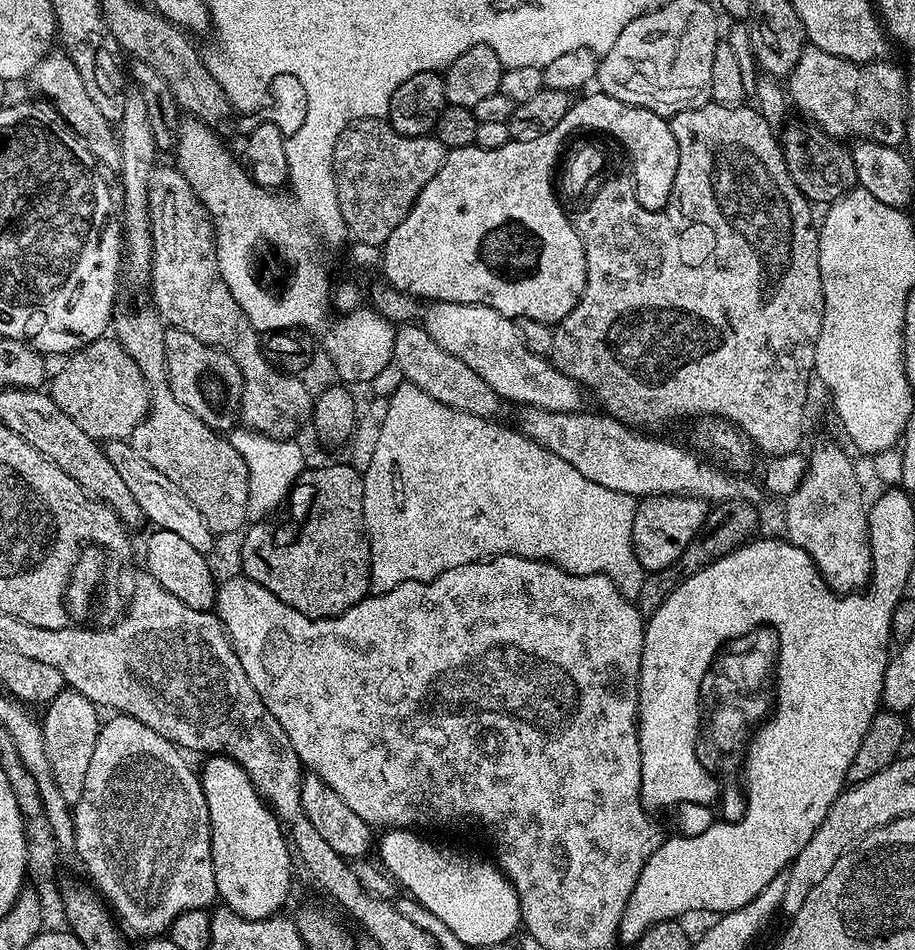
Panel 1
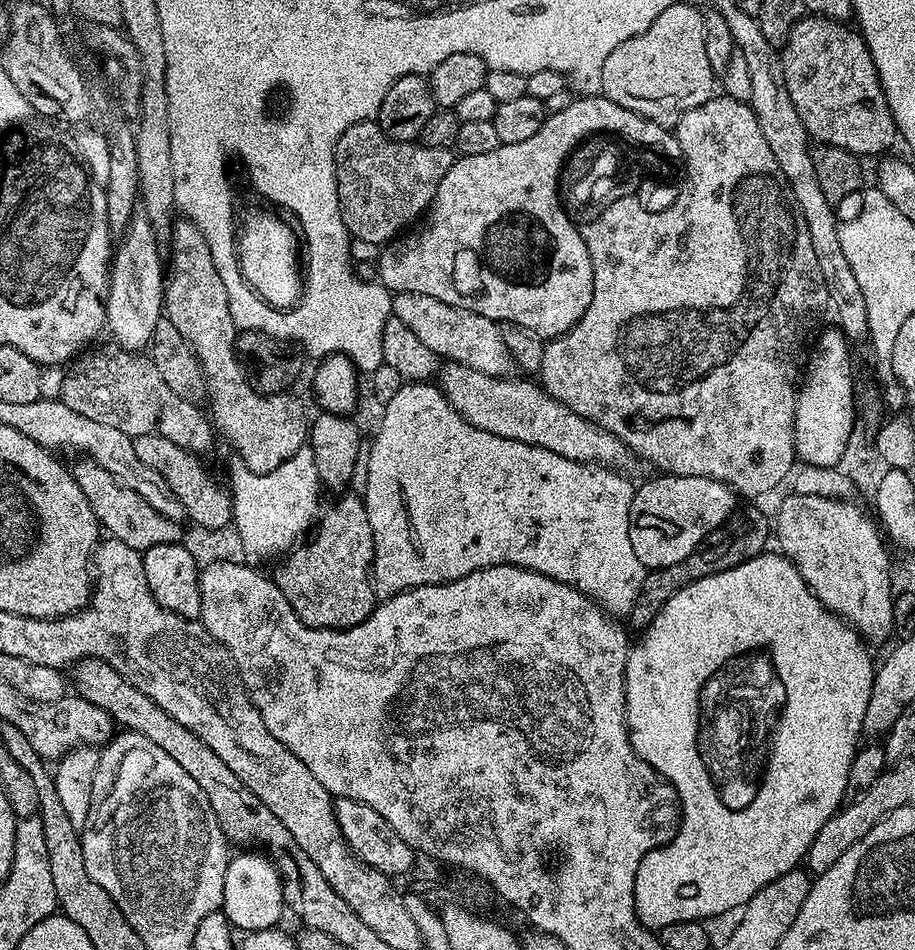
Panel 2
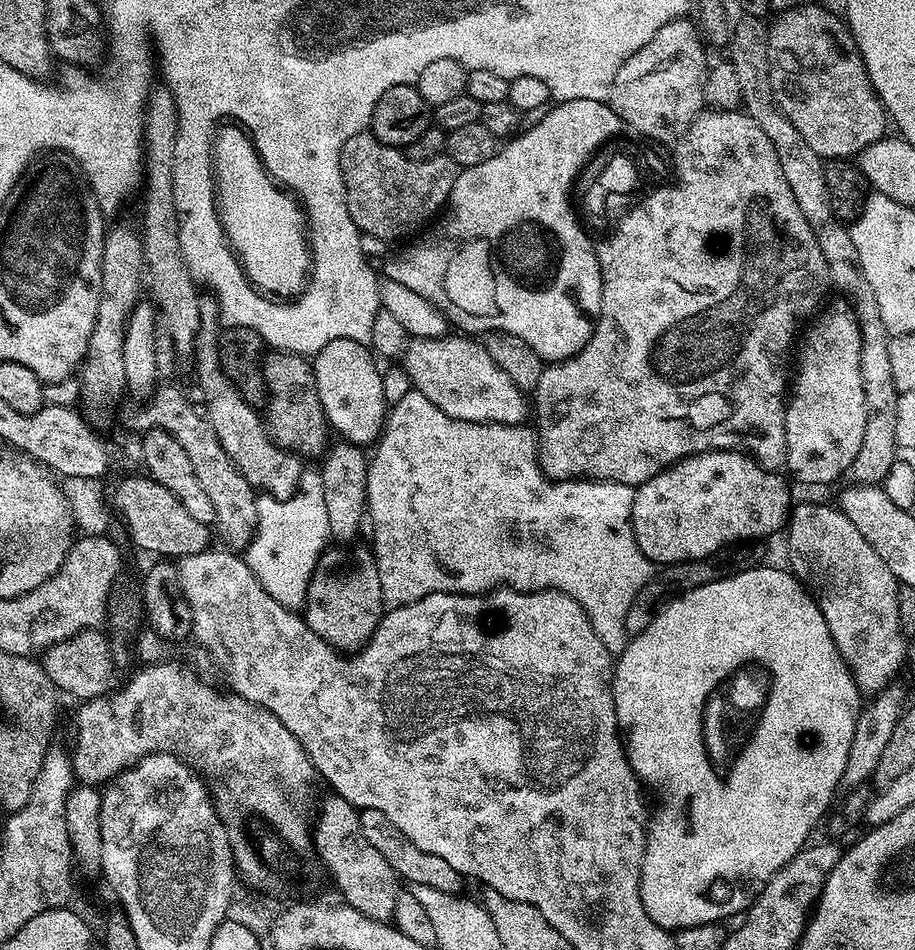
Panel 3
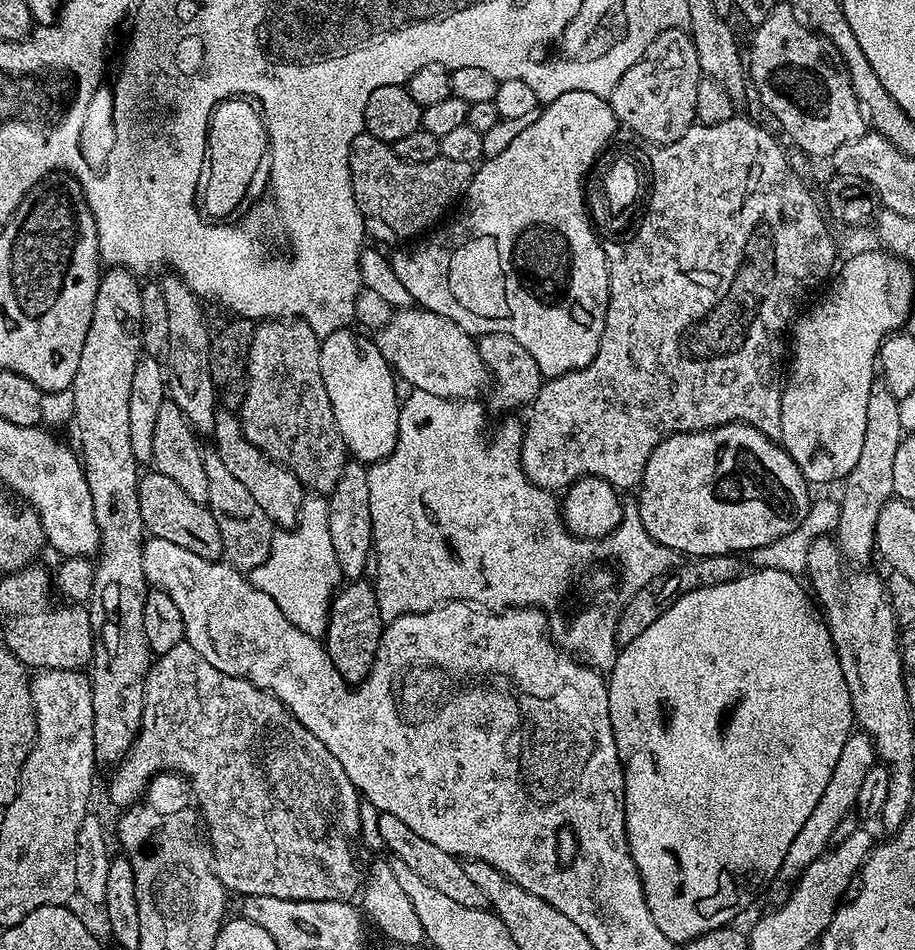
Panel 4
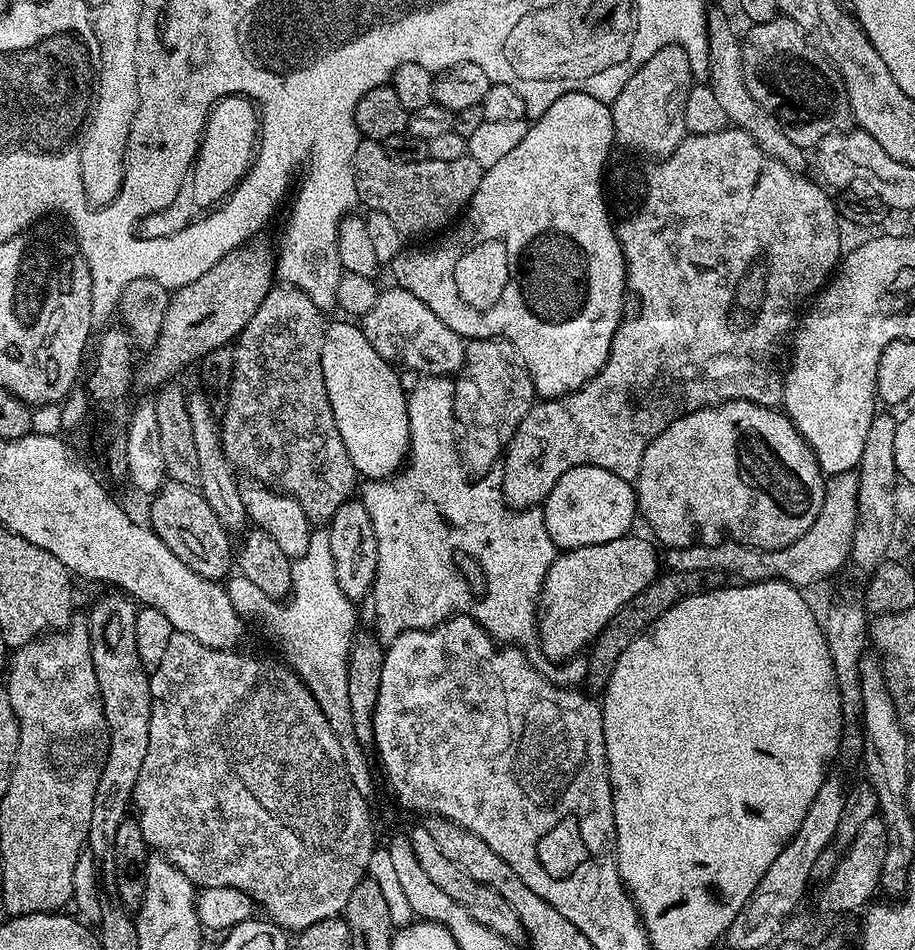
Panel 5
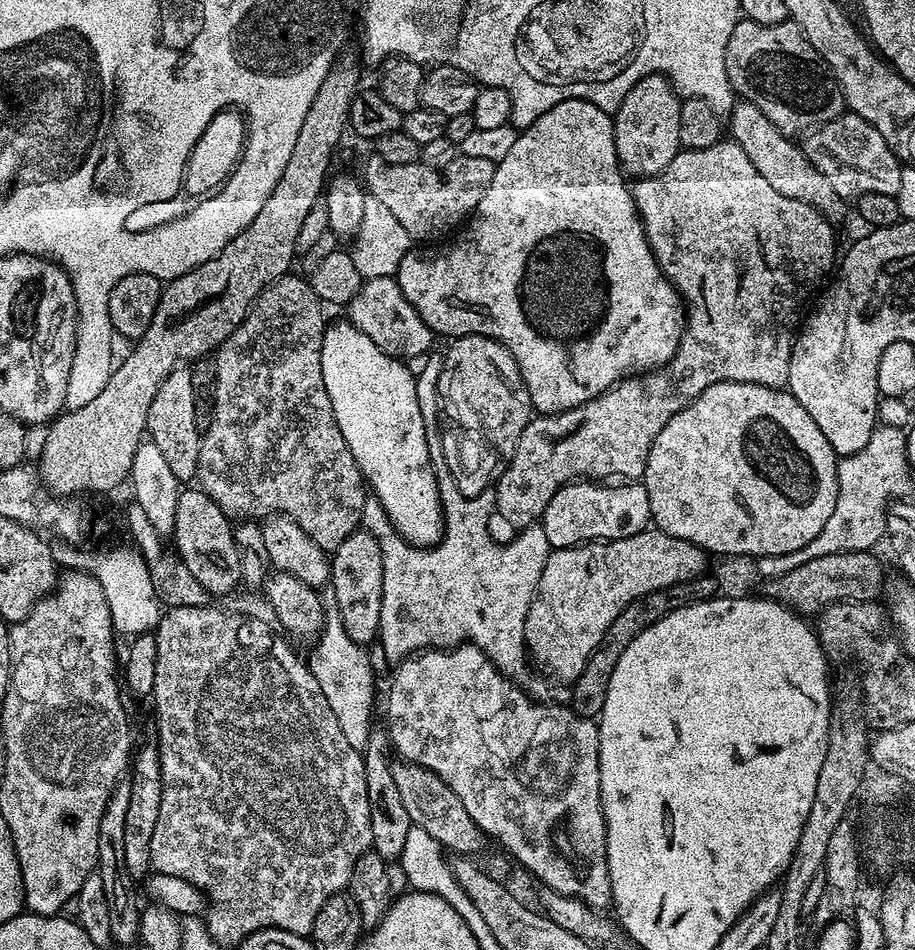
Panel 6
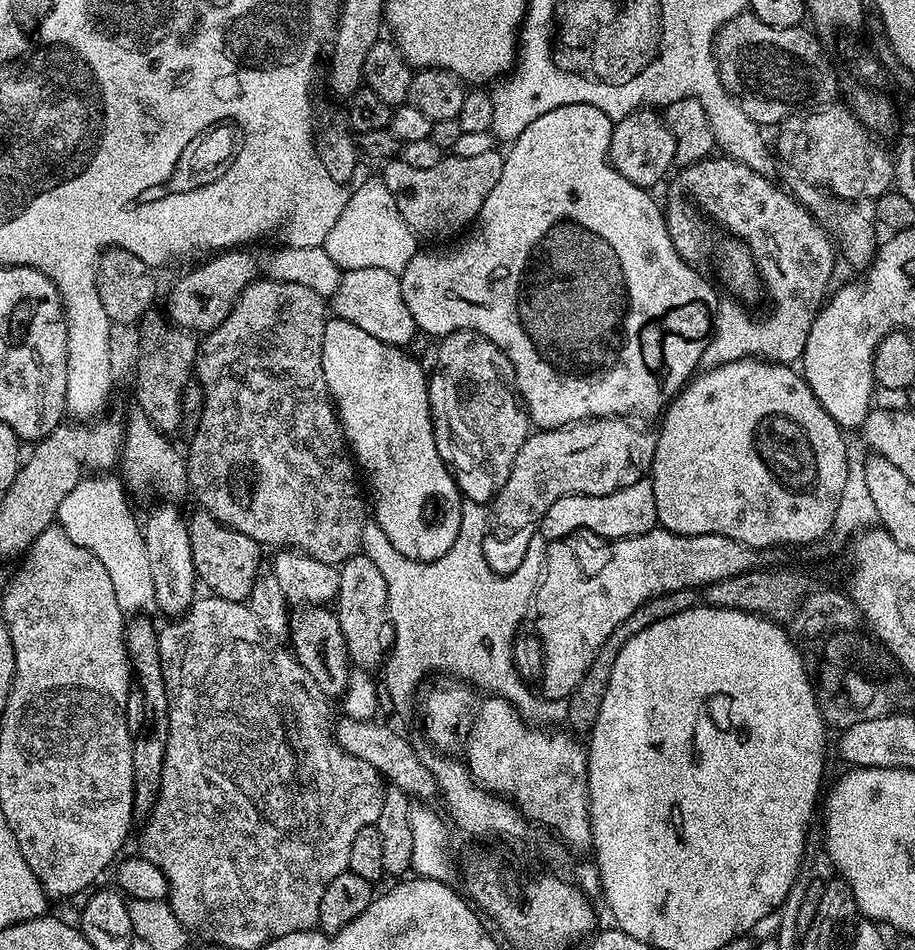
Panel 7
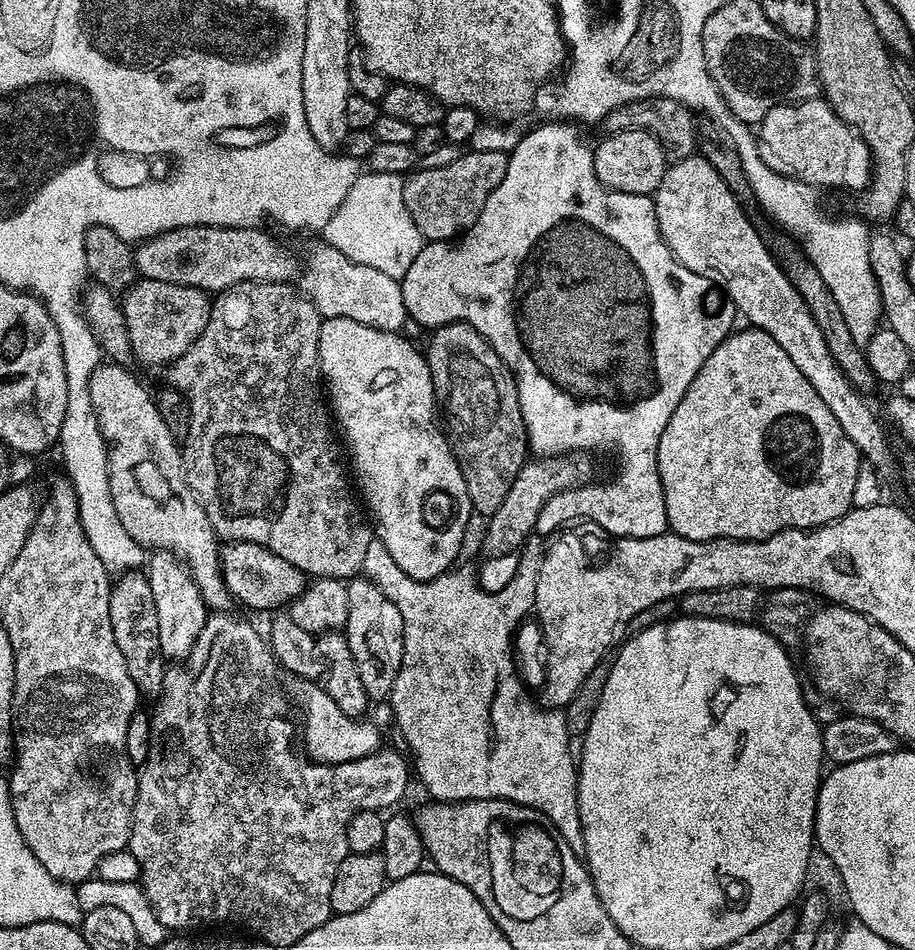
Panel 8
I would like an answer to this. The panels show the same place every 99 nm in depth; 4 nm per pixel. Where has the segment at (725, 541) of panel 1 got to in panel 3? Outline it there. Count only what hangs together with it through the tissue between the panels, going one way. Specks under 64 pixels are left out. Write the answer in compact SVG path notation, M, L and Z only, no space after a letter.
M741 542L731 545L727 550L721 551L715 556L690 560L686 564L669 564L661 567L648 579L646 586L642 586L642 590L638 590L638 594L634 594L634 602L630 602L630 610L626 610L626 630L629 637L642 634L642 630L646 630L646 626L650 626L650 622L654 622L656 613L663 605L669 604L688 589L706 586L710 582L718 582L727 576L757 567L763 561L760 560L764 556L762 545L763 543L760 542Z

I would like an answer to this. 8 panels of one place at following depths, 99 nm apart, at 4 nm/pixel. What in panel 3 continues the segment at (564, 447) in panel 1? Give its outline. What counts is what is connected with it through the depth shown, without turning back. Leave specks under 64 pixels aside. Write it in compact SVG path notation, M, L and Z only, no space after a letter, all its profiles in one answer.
M449 334L439 336L438 338L412 338L408 341L408 349L404 352L402 363L404 363L404 372L408 375L408 380L415 391L420 392L442 414L446 414L455 420L462 422L474 422L475 424L524 424L527 416L530 416L530 404L526 401L525 393L521 392L514 382L510 382L510 374L502 370L490 358L487 347L475 344L475 339L469 338L464 334Z

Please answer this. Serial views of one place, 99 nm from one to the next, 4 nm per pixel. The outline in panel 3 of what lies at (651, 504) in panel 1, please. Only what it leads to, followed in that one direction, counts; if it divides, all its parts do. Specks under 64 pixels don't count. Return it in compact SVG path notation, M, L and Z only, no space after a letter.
M739 450L699 452L697 456L688 456L636 488L632 507L634 538L642 554L656 566L686 564L690 560L715 556L733 544L759 541L764 538L760 536L772 536L788 523L794 499L788 493L789 481L785 480Z

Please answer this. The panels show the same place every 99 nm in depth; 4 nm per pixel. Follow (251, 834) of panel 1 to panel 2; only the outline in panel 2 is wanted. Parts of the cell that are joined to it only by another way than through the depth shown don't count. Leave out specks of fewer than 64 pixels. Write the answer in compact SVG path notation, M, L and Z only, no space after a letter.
M240 850L228 861L226 870L226 890L224 891L224 917L233 929L247 934L275 928L281 923L280 915L285 915L284 890L280 875L267 855L256 850Z

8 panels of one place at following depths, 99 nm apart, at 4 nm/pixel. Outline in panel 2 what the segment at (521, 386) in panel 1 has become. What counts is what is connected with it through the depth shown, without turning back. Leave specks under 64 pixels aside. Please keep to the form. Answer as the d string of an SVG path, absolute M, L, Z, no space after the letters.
M417 292L395 293L392 297L392 315L398 318L398 322L403 322L429 350L434 350L441 361L461 364L482 374L501 378L513 375L510 350L506 350L501 325L495 320L482 318L482 314L450 306L438 298L430 298L430 294Z

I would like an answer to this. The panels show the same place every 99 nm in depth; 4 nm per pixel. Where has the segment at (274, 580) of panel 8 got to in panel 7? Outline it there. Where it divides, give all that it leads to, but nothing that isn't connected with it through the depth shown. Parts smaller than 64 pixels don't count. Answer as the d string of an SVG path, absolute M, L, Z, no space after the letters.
M196 510L186 520L190 534L190 554L194 558L194 570L197 581L204 584L209 593L227 600L247 601L257 576L261 575L261 545L254 538L246 538L238 530L219 524L209 512Z

